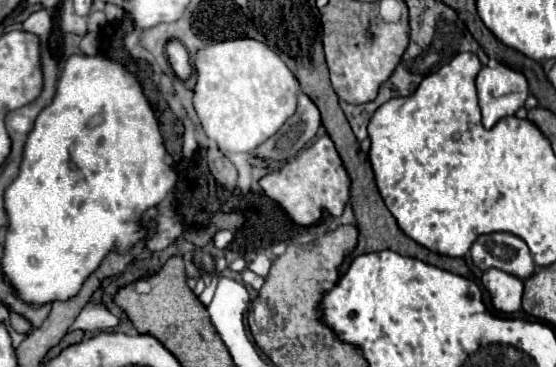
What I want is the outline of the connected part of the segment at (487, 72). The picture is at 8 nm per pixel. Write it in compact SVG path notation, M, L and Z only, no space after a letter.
M498 64L496 68L482 66L476 76L476 88L482 108L482 124L492 128L500 118L514 114L528 96L524 74Z

